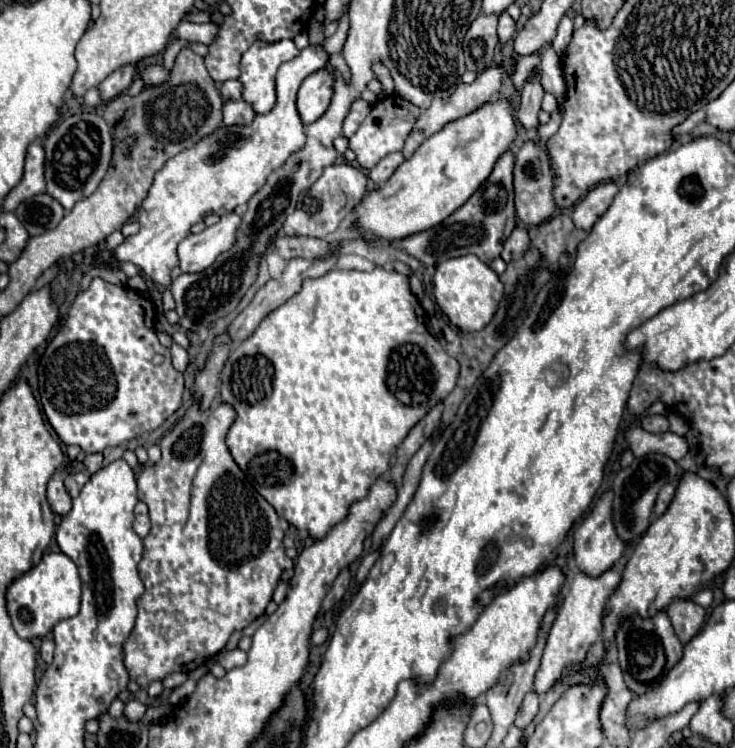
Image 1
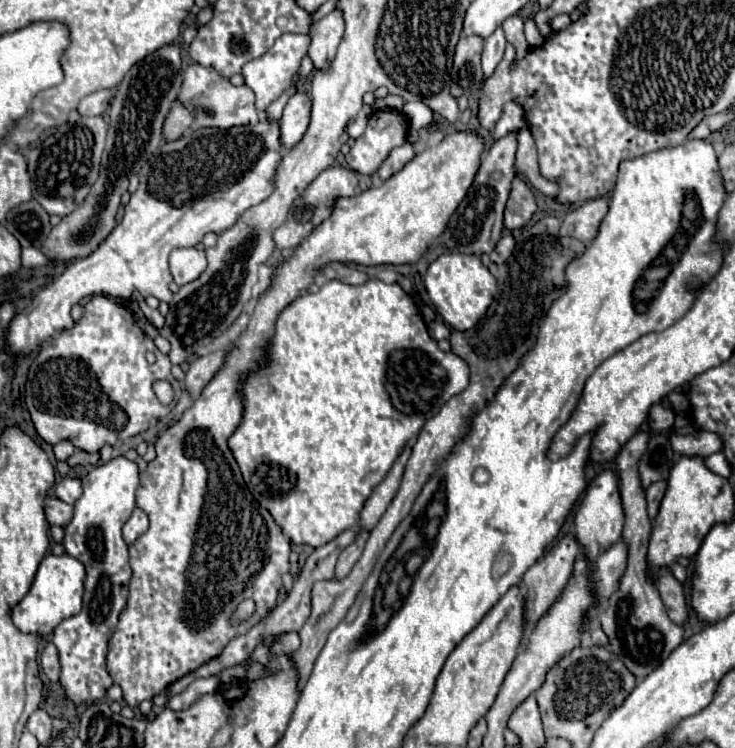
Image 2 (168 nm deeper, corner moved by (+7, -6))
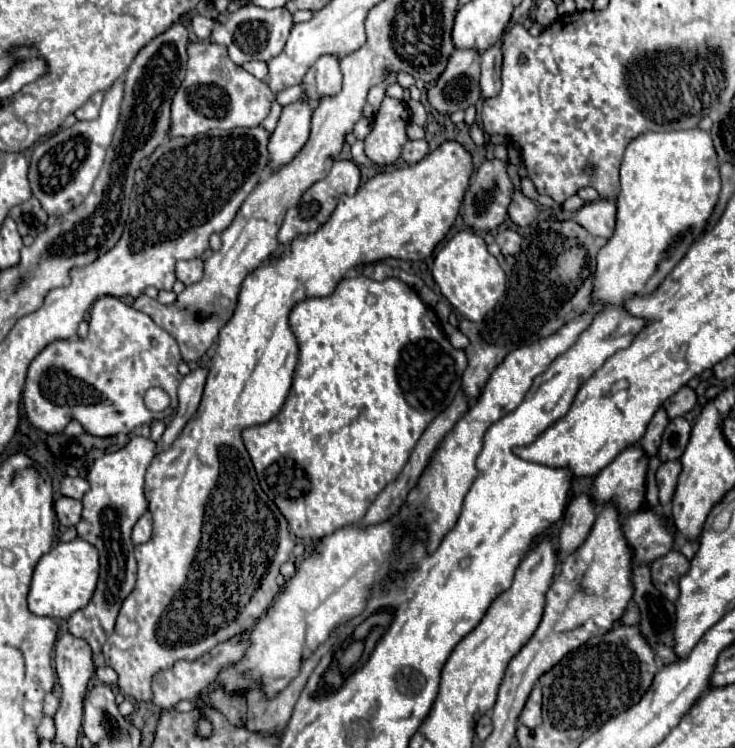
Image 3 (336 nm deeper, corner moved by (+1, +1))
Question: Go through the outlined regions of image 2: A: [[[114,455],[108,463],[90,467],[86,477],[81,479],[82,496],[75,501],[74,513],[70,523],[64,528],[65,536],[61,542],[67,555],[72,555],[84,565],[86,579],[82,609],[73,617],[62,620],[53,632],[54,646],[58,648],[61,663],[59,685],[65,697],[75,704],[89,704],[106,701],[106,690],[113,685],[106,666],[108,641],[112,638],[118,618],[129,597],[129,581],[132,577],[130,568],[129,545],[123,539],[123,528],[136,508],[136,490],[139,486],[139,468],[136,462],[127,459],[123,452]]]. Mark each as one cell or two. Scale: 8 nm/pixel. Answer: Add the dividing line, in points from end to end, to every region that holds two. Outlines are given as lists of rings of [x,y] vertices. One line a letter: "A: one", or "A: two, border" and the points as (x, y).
A: one

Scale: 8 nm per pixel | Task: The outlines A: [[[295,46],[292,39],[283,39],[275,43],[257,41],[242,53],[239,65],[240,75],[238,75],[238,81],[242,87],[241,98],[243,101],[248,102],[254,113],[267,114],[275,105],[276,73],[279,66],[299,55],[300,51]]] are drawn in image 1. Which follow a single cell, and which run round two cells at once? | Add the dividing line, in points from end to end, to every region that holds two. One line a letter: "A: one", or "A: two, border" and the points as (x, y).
A: one

